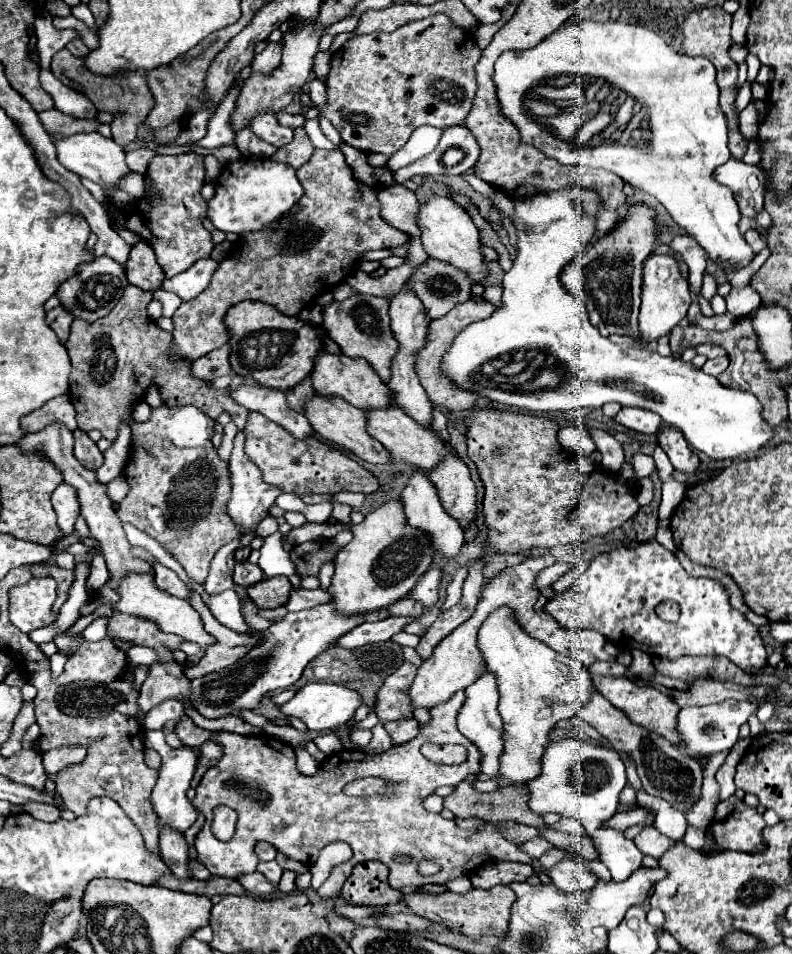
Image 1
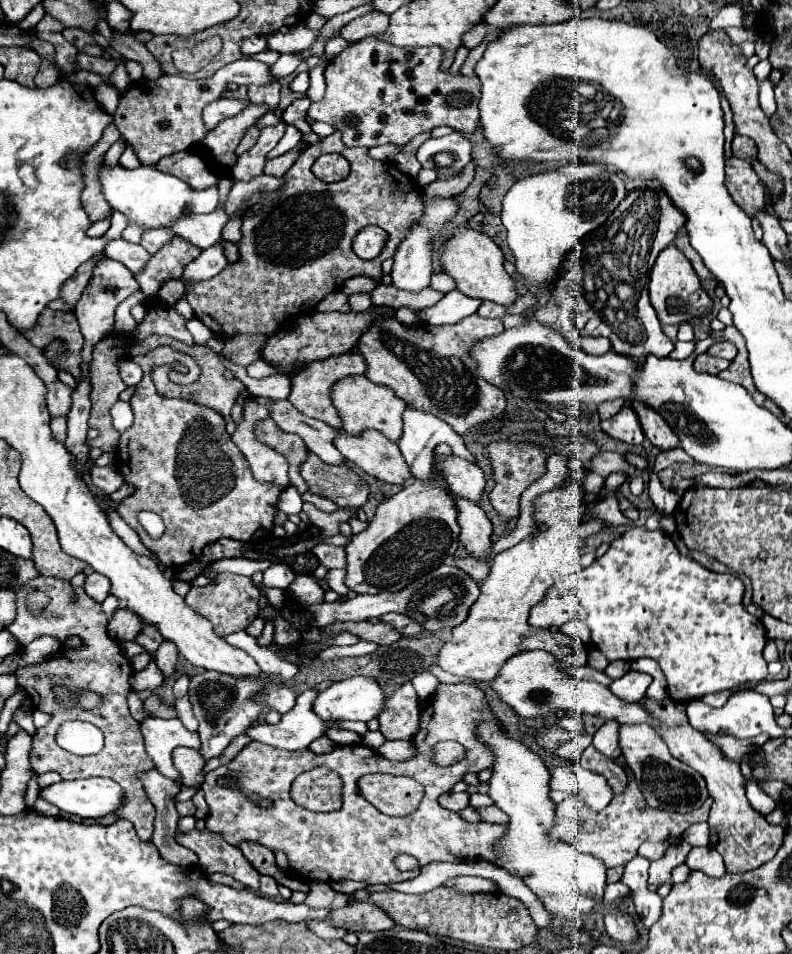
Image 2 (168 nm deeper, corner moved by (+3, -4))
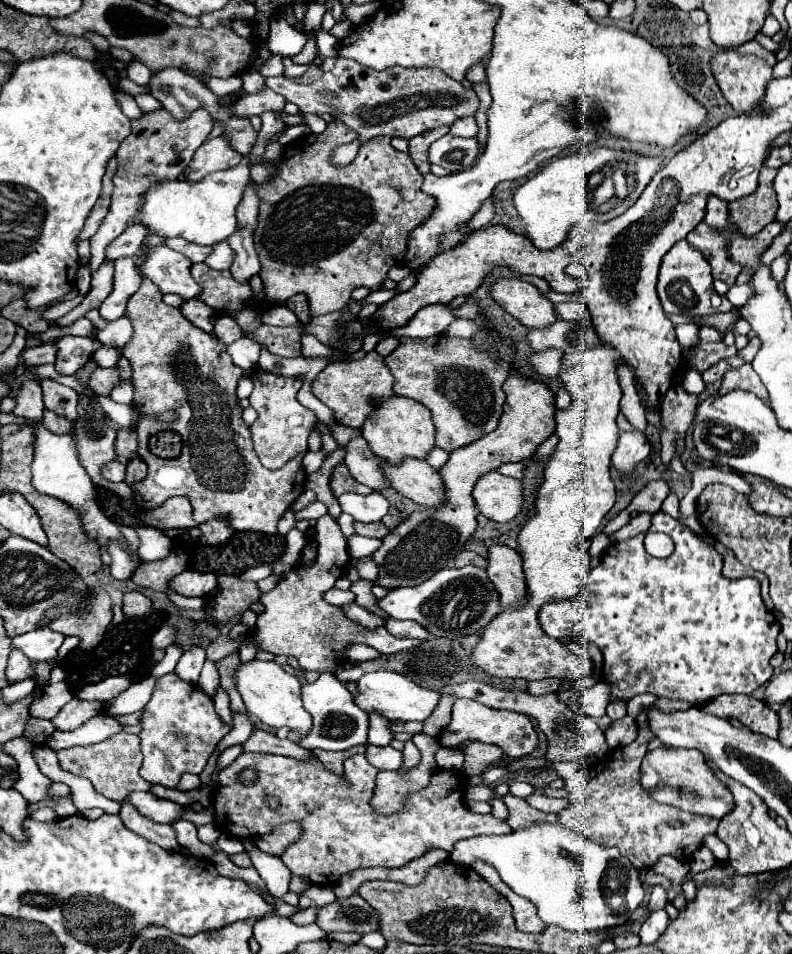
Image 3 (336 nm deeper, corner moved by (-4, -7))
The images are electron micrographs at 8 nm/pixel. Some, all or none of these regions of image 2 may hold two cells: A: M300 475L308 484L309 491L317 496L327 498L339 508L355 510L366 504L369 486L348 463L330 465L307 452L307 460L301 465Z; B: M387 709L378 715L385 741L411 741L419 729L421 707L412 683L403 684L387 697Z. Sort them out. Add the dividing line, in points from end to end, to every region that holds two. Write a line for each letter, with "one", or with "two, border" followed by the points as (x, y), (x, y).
A: one
B: one

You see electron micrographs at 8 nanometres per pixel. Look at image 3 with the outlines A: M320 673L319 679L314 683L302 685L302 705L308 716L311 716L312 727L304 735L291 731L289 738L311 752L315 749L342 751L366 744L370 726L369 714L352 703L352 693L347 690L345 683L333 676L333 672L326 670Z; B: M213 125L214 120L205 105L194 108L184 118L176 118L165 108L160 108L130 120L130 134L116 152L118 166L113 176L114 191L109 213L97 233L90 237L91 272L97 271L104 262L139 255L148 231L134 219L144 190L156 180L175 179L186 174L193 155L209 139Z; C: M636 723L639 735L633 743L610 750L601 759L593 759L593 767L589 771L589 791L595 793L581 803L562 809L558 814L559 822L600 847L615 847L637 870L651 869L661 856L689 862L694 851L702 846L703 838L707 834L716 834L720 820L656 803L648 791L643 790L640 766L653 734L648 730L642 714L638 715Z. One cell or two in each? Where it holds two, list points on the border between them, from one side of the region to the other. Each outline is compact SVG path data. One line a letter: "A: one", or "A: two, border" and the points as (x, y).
A: one
B: two, border (133, 222), (104, 249), (104, 261)
C: one

